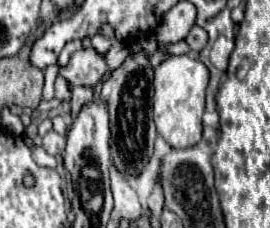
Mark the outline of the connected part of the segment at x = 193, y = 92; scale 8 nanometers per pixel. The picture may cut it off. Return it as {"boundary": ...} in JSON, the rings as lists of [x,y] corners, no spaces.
{"boundary":[[[172,55],[154,69],[154,96],[152,117],[158,135],[174,149],[186,149],[202,139],[202,113],[204,113],[204,91],[208,87],[210,73],[206,65],[188,55]]]}

